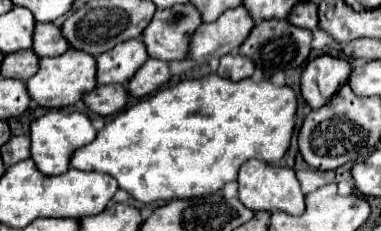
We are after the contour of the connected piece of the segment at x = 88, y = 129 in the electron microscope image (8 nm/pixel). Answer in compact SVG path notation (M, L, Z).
M50 110L38 120L30 124L30 158L34 160L36 168L42 174L62 174L70 168L70 158L76 148L82 148L84 144L90 144L96 136L96 130L90 122L90 118L82 112L62 112L62 110Z

